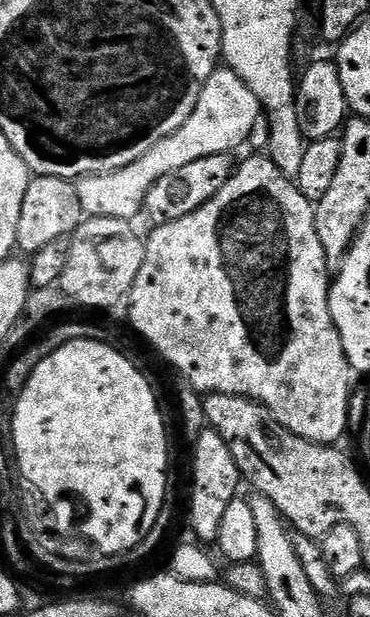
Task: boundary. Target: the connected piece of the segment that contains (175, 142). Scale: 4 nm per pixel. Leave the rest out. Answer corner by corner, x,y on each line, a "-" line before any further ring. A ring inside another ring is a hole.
218,66
207,78
203,90
199,94
199,102
195,102
195,110
191,110
191,118
179,126
167,138
159,138
143,158
135,158
131,166
123,166
110,172
92,172
79,176
75,181
75,194
79,194
79,206
86,217
119,218
132,221
133,216
141,216
147,190
163,178
163,174
171,174
171,170
180,170
198,158
209,158
211,154
232,153
242,143
248,141
255,127
255,122
263,116
259,98
227,66

